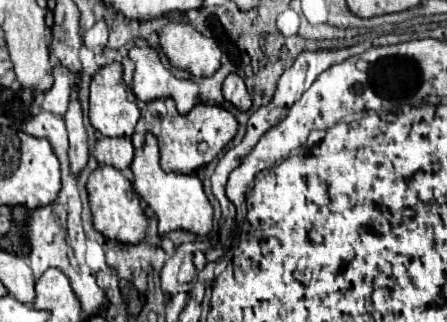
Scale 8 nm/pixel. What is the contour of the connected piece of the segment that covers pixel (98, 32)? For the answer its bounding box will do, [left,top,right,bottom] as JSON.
[84,22,108,54]

